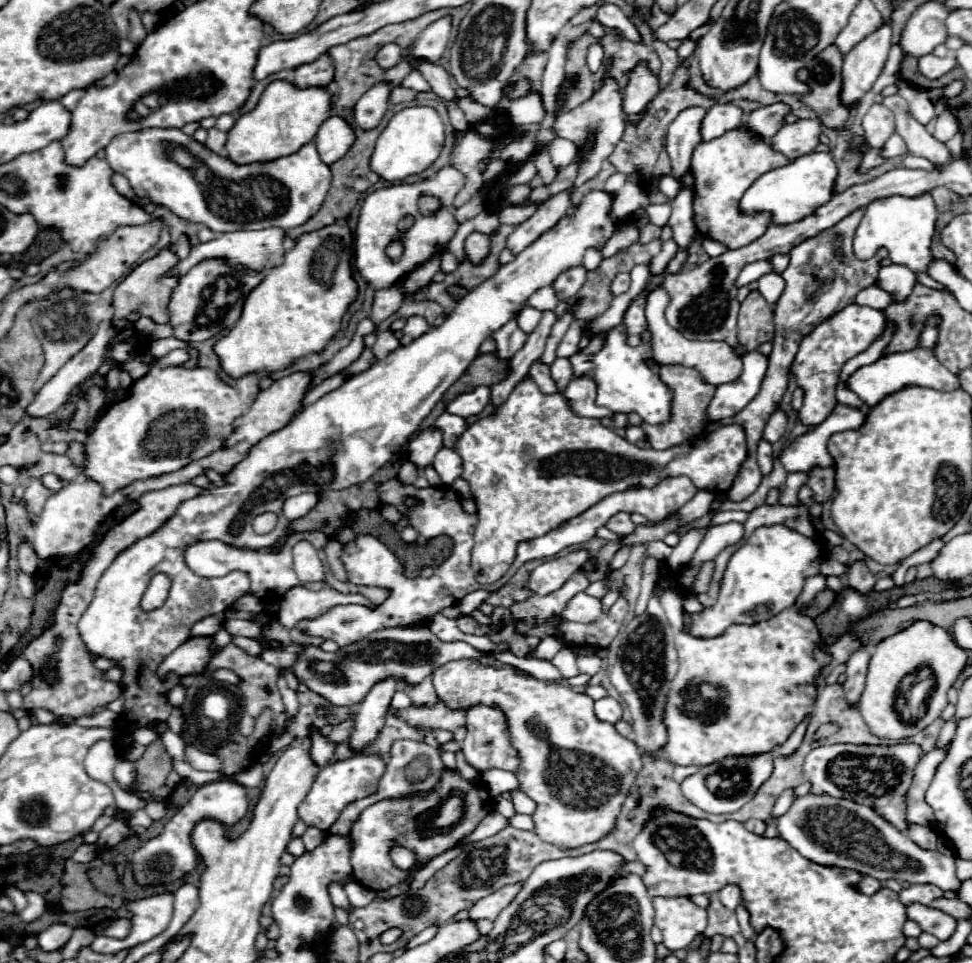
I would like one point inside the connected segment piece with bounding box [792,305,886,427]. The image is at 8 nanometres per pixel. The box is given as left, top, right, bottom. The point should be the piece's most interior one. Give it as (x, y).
(821, 355)

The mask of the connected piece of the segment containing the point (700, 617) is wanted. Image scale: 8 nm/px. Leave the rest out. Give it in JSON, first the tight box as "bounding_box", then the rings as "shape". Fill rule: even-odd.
{"bounding_box":[684,527,826,637],"shape":[[[760,527],[750,535],[750,539],[730,557],[728,569],[724,573],[722,589],[718,603],[696,613],[690,627],[684,627],[688,635],[694,637],[718,637],[732,625],[752,625],[774,617],[776,613],[794,605],[798,595],[802,593],[804,581],[810,575],[820,575],[820,565],[826,559],[826,549],[788,527]]]}

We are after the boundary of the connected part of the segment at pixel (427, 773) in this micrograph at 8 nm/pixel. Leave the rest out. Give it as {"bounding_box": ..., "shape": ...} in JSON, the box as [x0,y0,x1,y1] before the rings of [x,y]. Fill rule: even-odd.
{"bounding_box":[330,739,444,835],"shape":[[[402,739],[402,741],[394,741],[392,743],[392,749],[390,749],[390,755],[388,755],[388,763],[386,763],[386,773],[382,775],[380,783],[378,783],[378,791],[374,791],[374,795],[368,795],[366,799],[358,799],[354,803],[350,803],[342,815],[338,817],[338,821],[330,827],[332,833],[340,833],[340,835],[346,835],[352,827],[352,823],[356,821],[356,813],[362,813],[362,809],[366,809],[368,805],[380,801],[380,799],[388,799],[388,797],[400,797],[400,795],[406,795],[406,793],[422,793],[426,789],[430,789],[438,777],[440,777],[440,771],[442,771],[444,763],[440,761],[440,751],[422,743],[422,741],[408,741],[408,739]]]}

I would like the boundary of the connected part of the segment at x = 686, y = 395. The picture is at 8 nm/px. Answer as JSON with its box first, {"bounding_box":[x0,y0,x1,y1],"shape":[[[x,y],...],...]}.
{"bounding_box":[640,365,716,449],"shape":[[[662,365],[660,375],[666,387],[670,387],[672,391],[670,421],[658,427],[650,427],[650,423],[642,423],[640,427],[644,429],[646,441],[650,443],[650,447],[668,449],[668,447],[684,443],[690,435],[694,435],[694,431],[698,431],[698,427],[702,427],[702,423],[706,423],[706,407],[710,407],[710,399],[714,399],[716,389],[712,385],[706,385],[696,369],[688,369],[682,365]]]}

